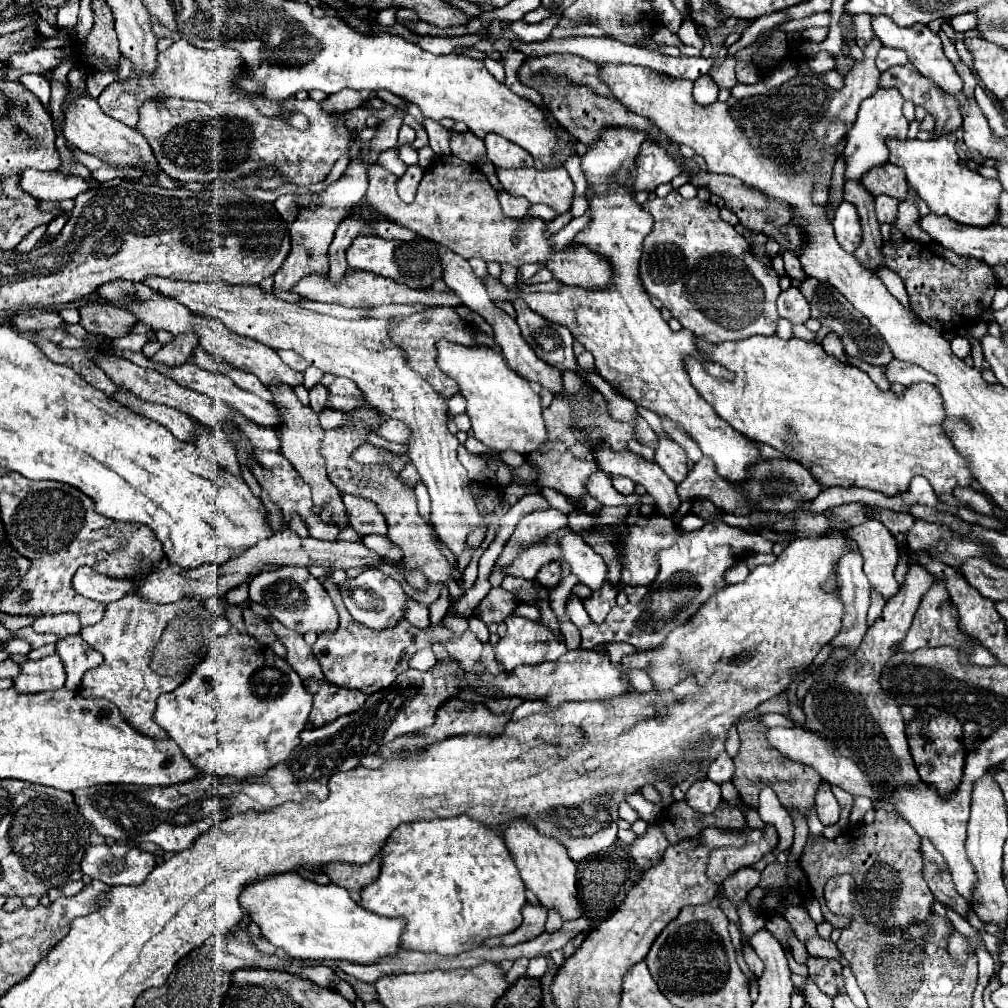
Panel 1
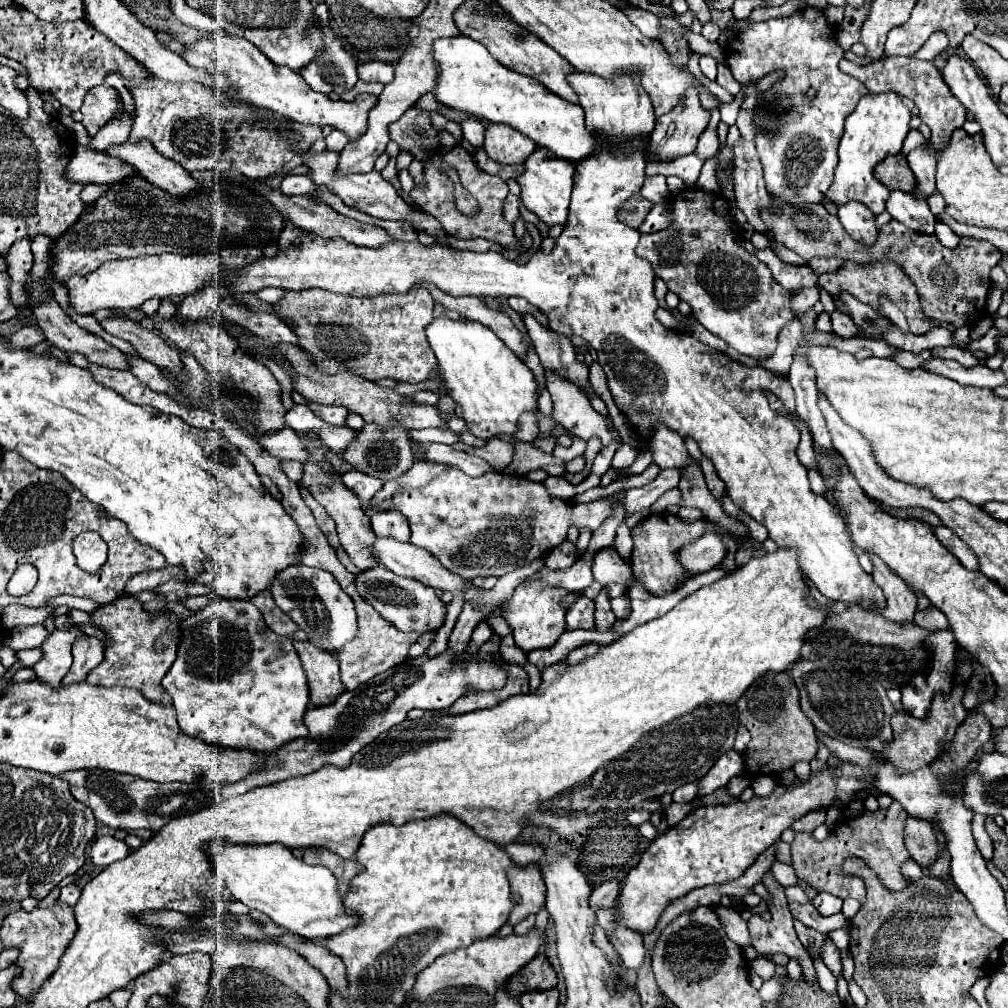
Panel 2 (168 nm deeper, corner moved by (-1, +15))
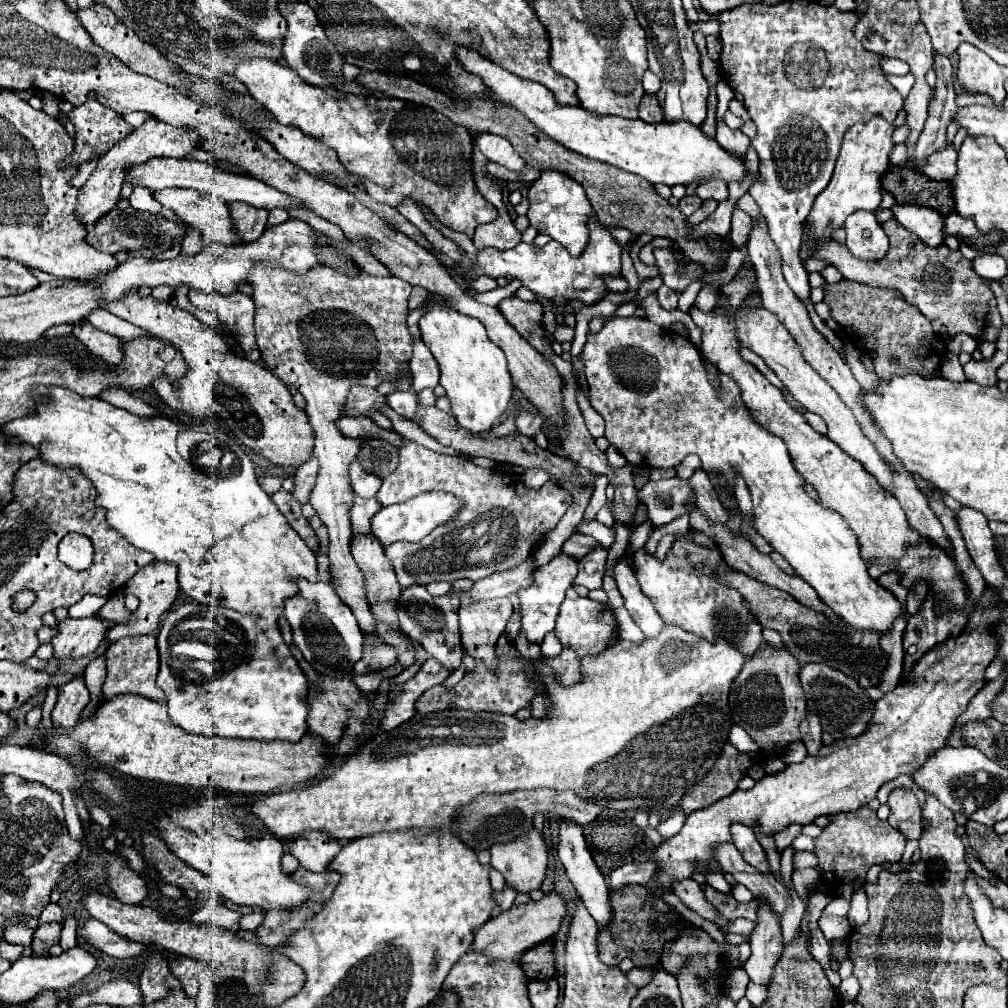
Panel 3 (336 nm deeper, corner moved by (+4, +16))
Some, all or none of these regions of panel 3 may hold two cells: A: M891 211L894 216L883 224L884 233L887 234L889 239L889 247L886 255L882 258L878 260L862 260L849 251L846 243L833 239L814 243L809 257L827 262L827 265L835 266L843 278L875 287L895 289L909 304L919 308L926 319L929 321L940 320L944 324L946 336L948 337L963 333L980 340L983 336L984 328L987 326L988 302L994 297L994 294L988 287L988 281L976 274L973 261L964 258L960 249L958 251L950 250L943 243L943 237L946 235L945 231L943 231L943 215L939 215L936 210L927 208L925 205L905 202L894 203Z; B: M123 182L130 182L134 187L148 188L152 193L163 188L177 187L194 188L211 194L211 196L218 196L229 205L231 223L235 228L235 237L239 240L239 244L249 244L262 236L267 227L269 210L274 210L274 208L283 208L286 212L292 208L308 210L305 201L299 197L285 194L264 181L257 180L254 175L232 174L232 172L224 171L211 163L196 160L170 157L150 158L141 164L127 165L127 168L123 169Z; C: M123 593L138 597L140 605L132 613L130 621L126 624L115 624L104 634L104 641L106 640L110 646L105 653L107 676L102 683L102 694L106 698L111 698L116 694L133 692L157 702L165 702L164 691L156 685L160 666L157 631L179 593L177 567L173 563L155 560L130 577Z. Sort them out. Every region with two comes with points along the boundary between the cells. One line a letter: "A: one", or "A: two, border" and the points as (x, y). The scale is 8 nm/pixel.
A: two, border (892, 217), (925, 243), (932, 246), (942, 243)
B: two, border (229, 205), (234, 201), (241, 201), (267, 211)
C: two, border (156, 632), (151, 631), (122, 636), (109, 644)

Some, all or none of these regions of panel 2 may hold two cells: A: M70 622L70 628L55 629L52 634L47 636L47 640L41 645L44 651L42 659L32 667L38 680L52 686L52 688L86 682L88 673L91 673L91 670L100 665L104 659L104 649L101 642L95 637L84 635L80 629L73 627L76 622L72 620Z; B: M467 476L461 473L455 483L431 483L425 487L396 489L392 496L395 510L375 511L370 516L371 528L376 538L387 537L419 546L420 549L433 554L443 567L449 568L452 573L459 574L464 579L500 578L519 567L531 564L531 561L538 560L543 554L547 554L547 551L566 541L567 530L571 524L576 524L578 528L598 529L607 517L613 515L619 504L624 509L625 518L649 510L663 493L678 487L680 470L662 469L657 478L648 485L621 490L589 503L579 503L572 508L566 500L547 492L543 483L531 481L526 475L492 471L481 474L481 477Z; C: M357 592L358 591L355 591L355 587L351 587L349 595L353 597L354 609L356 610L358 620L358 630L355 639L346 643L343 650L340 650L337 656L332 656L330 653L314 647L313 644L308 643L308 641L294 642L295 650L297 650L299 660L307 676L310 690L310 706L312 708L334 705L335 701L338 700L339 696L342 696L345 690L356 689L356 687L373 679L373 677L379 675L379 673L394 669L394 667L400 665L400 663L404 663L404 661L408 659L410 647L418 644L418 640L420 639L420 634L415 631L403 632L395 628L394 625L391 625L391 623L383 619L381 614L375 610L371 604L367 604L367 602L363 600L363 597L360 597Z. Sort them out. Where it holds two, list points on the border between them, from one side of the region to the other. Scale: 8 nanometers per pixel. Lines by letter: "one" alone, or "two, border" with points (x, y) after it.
A: two, border (84, 635), (81, 635), (71, 647), (72, 663), (61, 680), (62, 685)
B: two, border (395, 510), (397, 509), (408, 521), (410, 532), (408, 542)
C: two, border (336, 656), (339, 665), (339, 677), (346, 689)

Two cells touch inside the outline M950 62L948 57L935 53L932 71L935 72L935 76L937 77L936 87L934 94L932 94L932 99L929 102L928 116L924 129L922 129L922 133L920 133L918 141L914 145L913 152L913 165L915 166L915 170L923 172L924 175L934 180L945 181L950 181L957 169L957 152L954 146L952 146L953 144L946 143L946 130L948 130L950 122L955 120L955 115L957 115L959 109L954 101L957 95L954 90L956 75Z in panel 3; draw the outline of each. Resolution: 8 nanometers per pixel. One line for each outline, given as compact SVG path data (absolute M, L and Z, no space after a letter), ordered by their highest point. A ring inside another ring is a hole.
M935 53L932 71L937 77L936 87L929 102L924 129L913 152L913 165L919 172L924 170L929 156L945 145L946 130L950 122L955 120L959 109L954 101L957 95L954 90L956 75L950 62L948 57Z
M945 143L941 149L936 149L929 156L927 164L922 171L924 175L934 180L950 181L957 169L957 152L952 145Z

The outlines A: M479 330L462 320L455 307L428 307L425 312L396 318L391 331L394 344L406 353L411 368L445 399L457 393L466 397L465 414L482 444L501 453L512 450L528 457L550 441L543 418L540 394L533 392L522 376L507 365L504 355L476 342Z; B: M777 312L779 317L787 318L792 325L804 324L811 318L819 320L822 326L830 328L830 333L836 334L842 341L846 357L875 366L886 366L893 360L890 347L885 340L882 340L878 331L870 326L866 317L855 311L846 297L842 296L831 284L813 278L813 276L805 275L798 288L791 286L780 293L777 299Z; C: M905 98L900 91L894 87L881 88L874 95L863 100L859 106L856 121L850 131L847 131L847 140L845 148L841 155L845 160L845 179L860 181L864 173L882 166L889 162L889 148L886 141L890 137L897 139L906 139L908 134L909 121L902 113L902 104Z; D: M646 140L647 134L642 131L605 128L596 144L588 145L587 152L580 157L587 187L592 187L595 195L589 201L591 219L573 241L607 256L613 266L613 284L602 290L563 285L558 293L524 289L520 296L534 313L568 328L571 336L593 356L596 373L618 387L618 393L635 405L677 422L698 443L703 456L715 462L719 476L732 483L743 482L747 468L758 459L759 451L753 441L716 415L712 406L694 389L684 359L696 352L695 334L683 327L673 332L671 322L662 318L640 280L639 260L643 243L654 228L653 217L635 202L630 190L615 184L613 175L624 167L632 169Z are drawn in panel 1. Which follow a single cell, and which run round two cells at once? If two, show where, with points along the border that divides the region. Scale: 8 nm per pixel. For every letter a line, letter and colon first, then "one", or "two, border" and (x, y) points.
A: two, border (478, 347), (447, 339), (440, 339), (435, 344), (437, 365), (454, 380), (459, 392)
B: two, border (798, 288), (801, 295), (807, 301), (810, 318)
C: one
D: one

